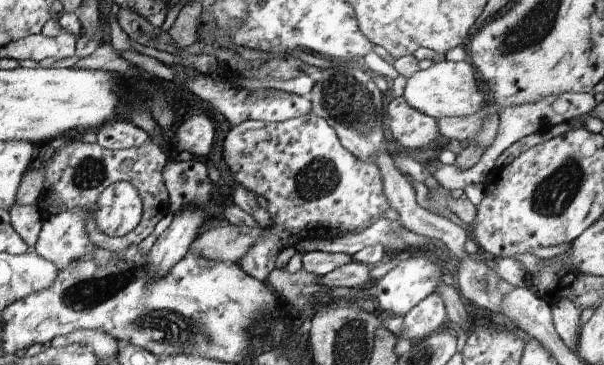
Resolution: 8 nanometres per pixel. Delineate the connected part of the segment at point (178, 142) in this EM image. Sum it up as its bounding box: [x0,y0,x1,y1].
[167,112,216,157]

